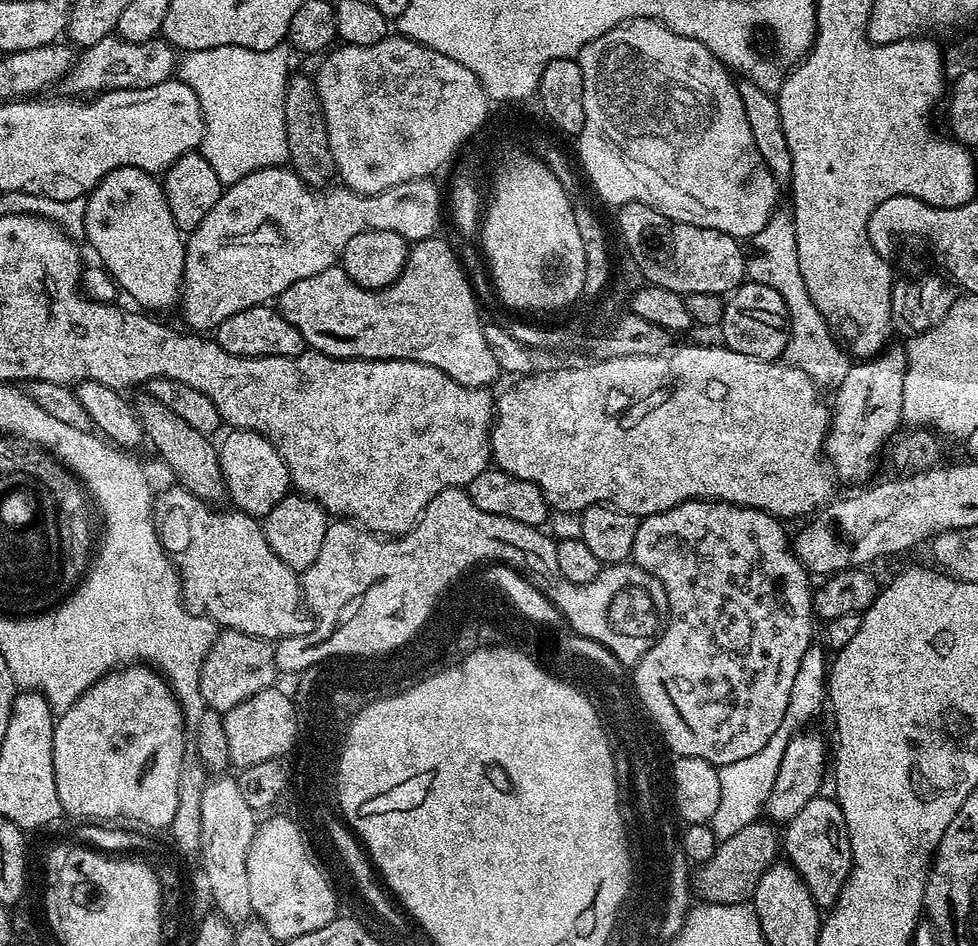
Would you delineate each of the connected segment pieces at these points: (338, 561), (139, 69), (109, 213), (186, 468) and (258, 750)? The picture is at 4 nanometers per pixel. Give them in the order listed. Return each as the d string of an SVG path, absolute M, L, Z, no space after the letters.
M463 487L442 490L425 506L424 513L414 527L395 538L381 538L351 520L333 519L326 530L326 538L322 538L318 558L314 558L314 562L302 573L302 600L314 617L314 627L305 636L288 636L285 640L275 641L277 673L303 673L312 665L319 664L320 660L328 659L333 652L383 652L400 644L416 631L417 625L428 614L437 592L448 580L465 565L483 556L503 557L513 564L519 564L532 584L551 600L563 623L568 623L575 635L585 636L606 646L606 650L614 654L617 665L637 664L668 622L668 599L662 582L631 562L601 567L598 578L592 582L570 582L562 578L558 570L557 541L547 531L540 531L544 530L478 510Z
M119 34L94 42L77 55L76 62L62 81L67 95L72 98L88 98L101 92L113 92L119 88L149 88L173 79L178 68L178 52L167 40L157 38L146 42L123 40Z
M122 166L118 170L110 170L110 174L102 177L86 199L84 235L96 251L95 259L113 276L119 291L137 300L141 309L152 314L160 314L156 312L171 305L173 307L179 301L180 289L184 287L186 240L181 228L174 222L174 214L170 214L163 183L151 172L138 170L134 166Z
M144 394L140 401L135 401L134 407L138 418L144 427L147 443L156 447L158 455L164 459L166 467L172 471L172 476L179 487L194 494L199 500L205 502L217 502L225 499L226 485L224 483L224 471L220 465L220 453L215 443L211 444L209 437L203 432L194 430L190 422L178 418L170 406L162 406L150 394Z
M279 687L266 688L245 701L238 703L233 709L223 713L224 725L226 726L226 740L230 745L229 765L233 769L249 768L258 766L258 762L270 762L287 757L287 752L297 747L298 722L296 726L296 708L292 700L284 692L279 692Z

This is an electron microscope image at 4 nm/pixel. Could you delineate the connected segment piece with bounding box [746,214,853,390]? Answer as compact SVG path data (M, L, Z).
M773 214L768 217L766 226L758 230L758 234L750 237L746 248L746 276L751 283L770 286L770 290L778 290L782 294L782 302L786 302L788 311L788 347L787 363L802 370L821 390L834 390L850 374L853 361L844 347L832 336L826 326L822 314L818 314L818 306L810 302L810 294L806 294L806 282L802 282L802 270L798 270L798 238L791 215Z

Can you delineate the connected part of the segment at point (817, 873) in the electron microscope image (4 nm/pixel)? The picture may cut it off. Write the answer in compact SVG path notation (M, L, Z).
M821 794L806 802L798 810L798 814L794 814L794 818L788 821L782 832L782 852L783 855L788 855L785 856L787 863L792 865L802 882L806 882L810 894L820 906L836 903L852 869L852 851L846 830L846 818L835 799L828 797L827 800L826 796Z

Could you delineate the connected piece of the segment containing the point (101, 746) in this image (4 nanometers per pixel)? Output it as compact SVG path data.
M137 662L106 673L102 679L94 682L94 686L90 690L86 690L86 694L82 694L82 698L78 698L78 702L74 702L74 706L70 706L70 710L59 713L54 724L54 782L61 809L67 815L69 812L72 818L76 818L80 814L99 814L101 817L106 816L107 818L110 816L136 816L138 822L166 824L171 828L174 822L174 812L178 810L178 774L184 769L186 751L184 731L186 731L186 725L180 704L176 700L175 694L172 693L167 679L164 679L155 668Z

